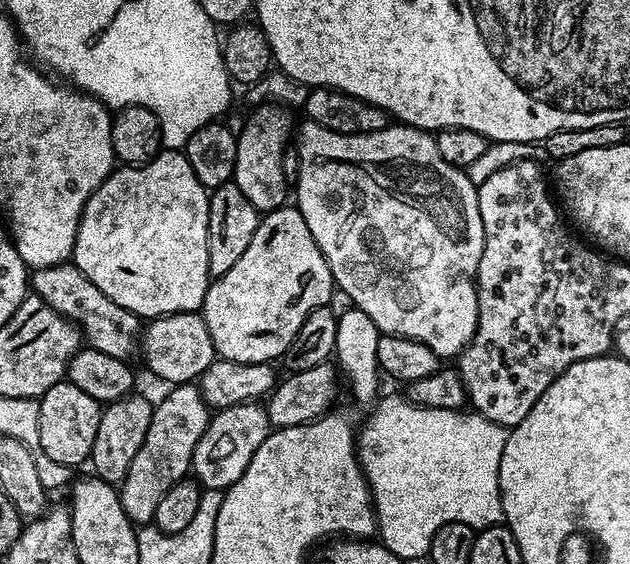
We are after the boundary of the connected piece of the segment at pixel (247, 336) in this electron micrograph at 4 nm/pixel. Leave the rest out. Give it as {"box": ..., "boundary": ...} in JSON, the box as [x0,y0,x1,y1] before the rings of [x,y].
{"box":[201,207,333,364],"boundary":[[[298,207],[275,208],[260,219],[249,250],[225,274],[214,277],[201,315],[213,338],[216,357],[270,364],[287,353],[301,322],[315,308],[330,305],[333,281],[325,254],[317,246]]]}

